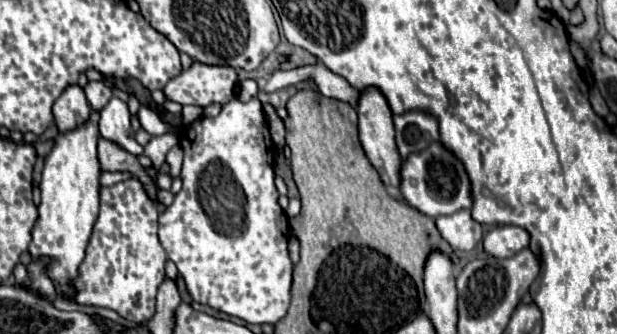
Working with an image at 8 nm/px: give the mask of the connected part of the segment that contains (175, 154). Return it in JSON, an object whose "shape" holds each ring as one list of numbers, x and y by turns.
{"shape":[[175,145,175,147,169,151,167,163,169,163,169,167,171,167,171,173,169,173,169,175,171,175,173,179,177,179,179,173,181,173,181,165,183,165,183,151,181,151,179,145]]}

